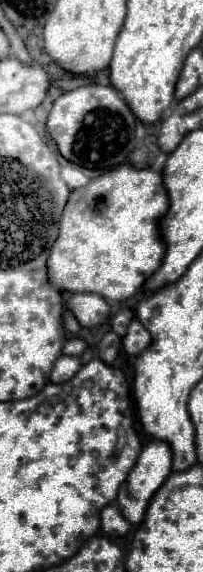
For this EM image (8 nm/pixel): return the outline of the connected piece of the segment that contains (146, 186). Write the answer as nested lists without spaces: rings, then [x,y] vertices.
[[[132,164],[104,172],[82,188],[82,198],[80,188],[70,194],[68,206],[62,214],[58,240],[54,242],[48,258],[50,282],[68,292],[94,292],[106,300],[128,300],[162,264],[166,244],[160,234],[160,222],[166,214],[168,194],[164,188],[162,172],[152,168],[134,168]]]

